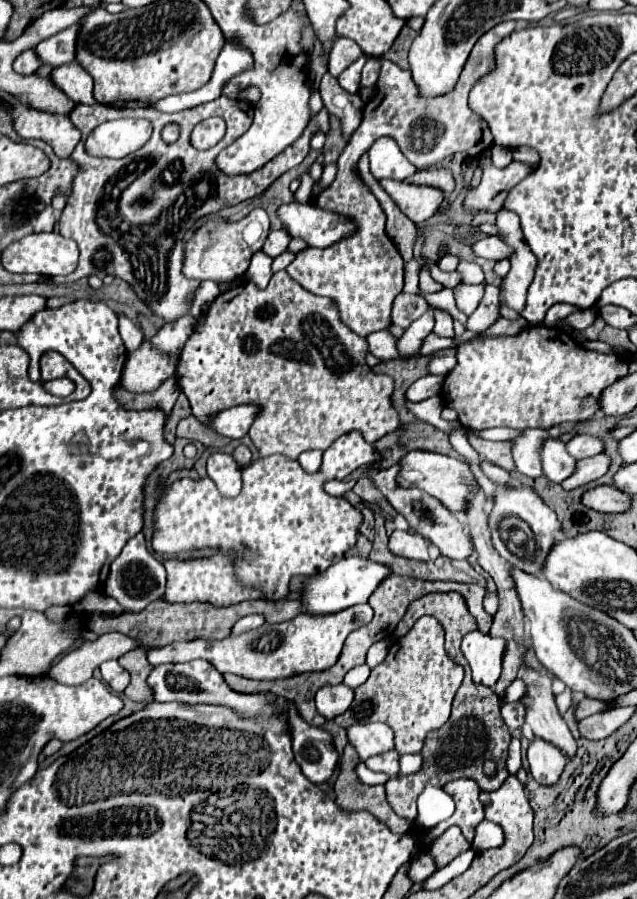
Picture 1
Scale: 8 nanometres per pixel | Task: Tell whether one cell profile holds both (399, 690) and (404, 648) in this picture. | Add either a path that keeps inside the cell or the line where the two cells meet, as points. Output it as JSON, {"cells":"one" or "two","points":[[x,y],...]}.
{"cells":"one","points":[[405,669]]}

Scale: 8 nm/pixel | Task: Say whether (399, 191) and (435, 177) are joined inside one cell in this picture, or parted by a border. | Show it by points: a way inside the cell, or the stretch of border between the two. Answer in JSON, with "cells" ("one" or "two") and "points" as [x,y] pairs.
{"cells":"two","points":[[404,181],[408,184],[431,186],[432,188],[440,189],[446,196]]}

